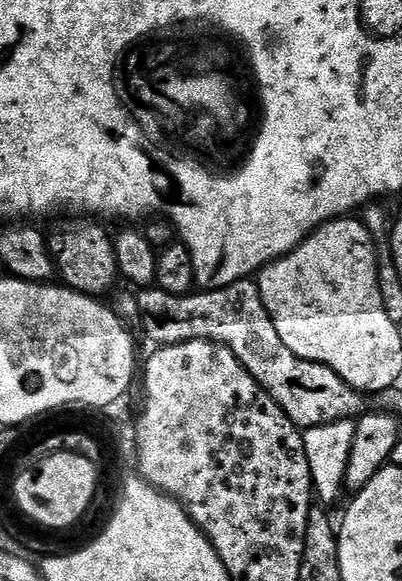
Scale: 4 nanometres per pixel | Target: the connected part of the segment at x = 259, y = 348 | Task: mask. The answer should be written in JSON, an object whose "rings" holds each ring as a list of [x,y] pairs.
{"rings":[[[255,279],[239,280],[225,288],[196,290],[186,296],[166,294],[155,286],[135,293],[138,324],[153,340],[153,345],[185,344],[191,340],[212,340],[224,344],[253,378],[260,391],[267,394],[285,414],[303,430],[326,426],[330,422],[352,420],[366,411],[365,393],[357,392],[334,370],[324,364],[295,356],[282,342],[274,322],[262,302],[260,285]]]}

